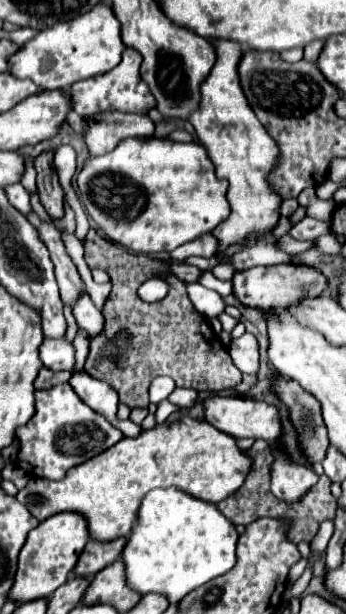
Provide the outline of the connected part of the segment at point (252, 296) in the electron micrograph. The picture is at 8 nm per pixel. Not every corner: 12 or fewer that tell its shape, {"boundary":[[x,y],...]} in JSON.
{"boundary":[[302,268],[236,272],[232,294],[248,308],[316,298],[326,276]]}

